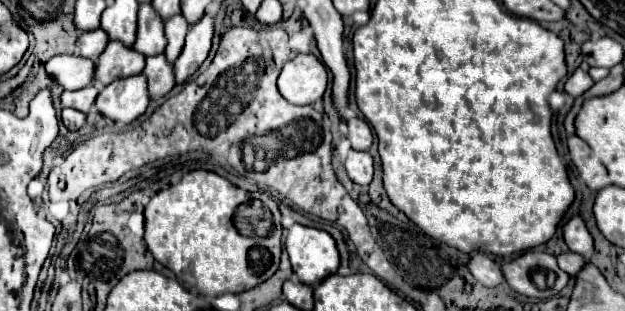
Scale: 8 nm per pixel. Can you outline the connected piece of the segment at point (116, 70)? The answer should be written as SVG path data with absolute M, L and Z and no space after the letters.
M110 41L104 53L96 59L96 71L92 85L106 87L116 79L126 79L142 73L144 55L136 53L130 47L124 47L120 41Z

